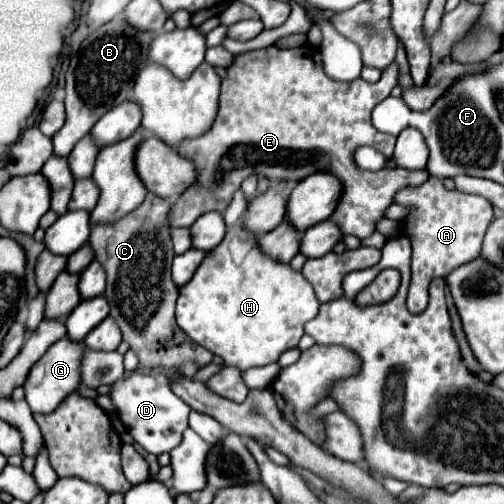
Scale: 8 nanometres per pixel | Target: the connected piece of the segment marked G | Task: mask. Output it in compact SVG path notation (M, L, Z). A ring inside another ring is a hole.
M63 337L57 343L53 343L49 351L31 367L23 387L25 387L25 399L33 413L43 413L43 415L53 413L67 395L71 395L81 387L81 359L85 351L87 351L85 343Z

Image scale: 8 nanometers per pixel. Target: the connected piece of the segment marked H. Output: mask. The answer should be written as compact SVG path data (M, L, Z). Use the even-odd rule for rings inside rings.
M243 223L227 229L225 239L203 259L193 279L179 289L177 299L177 325L199 345L219 355L225 365L241 371L275 363L287 349L295 349L303 337L303 327L319 311L319 301L307 279L289 263L279 263L261 251L257 235L247 231Z

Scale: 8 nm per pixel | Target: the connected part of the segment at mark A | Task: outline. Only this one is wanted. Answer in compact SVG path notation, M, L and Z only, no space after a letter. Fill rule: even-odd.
M429 177L427 183L415 189L401 189L395 195L395 203L407 205L411 215L403 221L403 233L411 237L413 243L413 259L411 259L411 285L407 307L411 313L425 311L429 303L429 283L435 277L447 277L455 267L471 261L481 251L481 237L493 217L493 207L485 197L479 195L465 195L457 189L447 191L443 181L437 177ZM479 229L479 231L477 231Z

